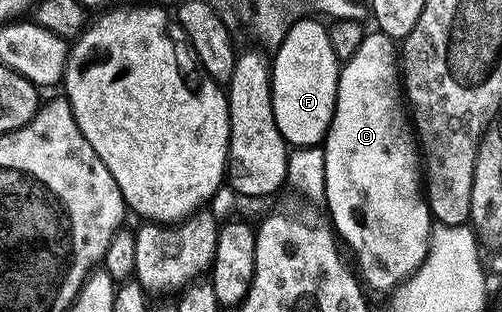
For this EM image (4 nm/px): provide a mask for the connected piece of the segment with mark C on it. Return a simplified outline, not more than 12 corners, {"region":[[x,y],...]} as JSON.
{"region":[[378,29],[343,60],[323,202],[369,292],[424,263],[434,220]]}

